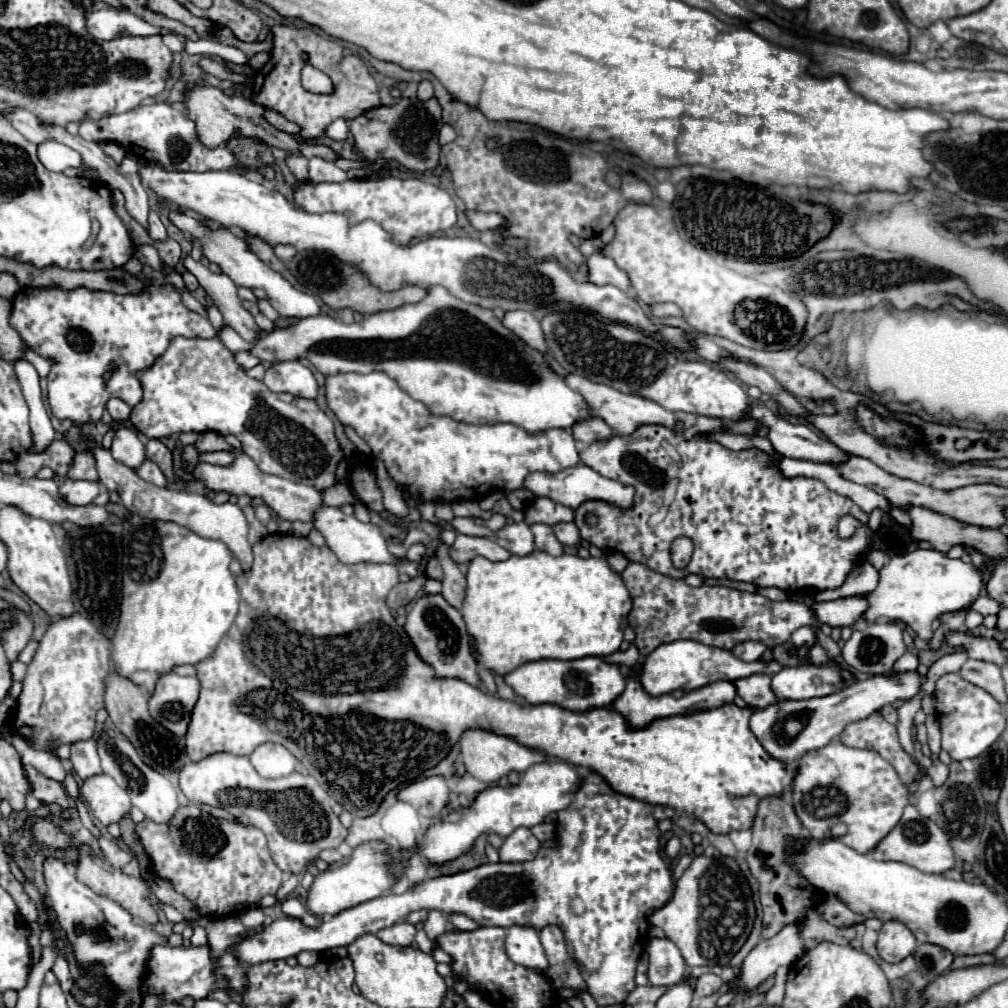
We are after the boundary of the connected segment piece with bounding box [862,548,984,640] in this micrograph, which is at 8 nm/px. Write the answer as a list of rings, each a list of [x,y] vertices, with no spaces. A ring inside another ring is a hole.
[[[920,550],[892,556],[890,562],[880,570],[880,580],[876,590],[862,594],[868,600],[868,612],[864,612],[864,622],[876,622],[880,618],[900,620],[910,626],[918,638],[932,638],[932,622],[938,614],[966,608],[978,592],[984,588],[982,572],[972,564],[962,560],[950,560],[938,550]]]

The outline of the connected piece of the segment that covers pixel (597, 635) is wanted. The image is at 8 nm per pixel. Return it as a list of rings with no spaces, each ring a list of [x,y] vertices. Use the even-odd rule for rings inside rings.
[[[540,550],[502,562],[476,556],[466,578],[468,590],[460,612],[468,634],[476,640],[474,656],[488,670],[508,674],[520,664],[544,658],[604,658],[622,644],[632,598],[622,576],[608,566],[604,556],[550,556]]]

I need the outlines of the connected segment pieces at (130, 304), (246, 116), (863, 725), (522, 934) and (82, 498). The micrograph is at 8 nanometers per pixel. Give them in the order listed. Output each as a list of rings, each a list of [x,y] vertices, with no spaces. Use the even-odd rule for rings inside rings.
[[[152,284],[148,292],[136,296],[92,292],[88,288],[74,288],[72,292],[64,292],[62,288],[22,288],[12,300],[10,324],[36,354],[52,364],[48,374],[48,402],[52,414],[56,418],[68,418],[74,424],[98,422],[112,396],[124,400],[128,406],[136,406],[142,398],[142,386],[136,372],[150,368],[176,336],[220,336],[232,352],[240,352],[252,350],[266,334],[266,330],[260,330],[256,340],[248,342],[228,326],[218,332],[208,318],[182,304],[180,292],[172,284]],[[110,362],[116,362],[118,370],[106,386],[102,376]]]
[[[194,86],[194,88],[188,88],[184,92],[184,104],[186,104],[186,110],[188,110],[188,118],[196,124],[196,136],[200,136],[200,142],[208,148],[216,148],[220,144],[224,144],[234,132],[240,132],[244,136],[258,136],[266,144],[288,150],[288,152],[298,150],[306,158],[318,156],[318,158],[324,158],[324,160],[336,160],[336,154],[332,152],[332,148],[324,146],[324,144],[298,144],[290,134],[280,132],[274,126],[270,126],[262,118],[264,106],[252,102],[250,98],[242,98],[242,96],[232,96],[230,98],[214,86]]]
[[[874,712],[872,716],[852,722],[842,732],[842,742],[852,748],[872,748],[886,758],[896,772],[900,774],[902,782],[908,786],[916,774],[916,764],[912,758],[902,750],[896,734],[896,726],[886,722],[880,712]]]
[[[512,926],[506,936],[506,954],[530,970],[544,972],[548,968],[546,952],[538,940],[538,930],[532,926]]]
[[[66,478],[60,484],[60,498],[72,506],[86,506],[92,504],[92,500],[98,496],[100,486],[98,482],[88,480],[70,480]]]

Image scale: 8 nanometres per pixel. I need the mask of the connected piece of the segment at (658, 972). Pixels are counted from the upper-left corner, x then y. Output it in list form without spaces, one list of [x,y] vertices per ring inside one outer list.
[[[654,938],[646,948],[650,956],[648,980],[652,986],[674,986],[682,980],[686,962],[678,946],[668,938]]]

